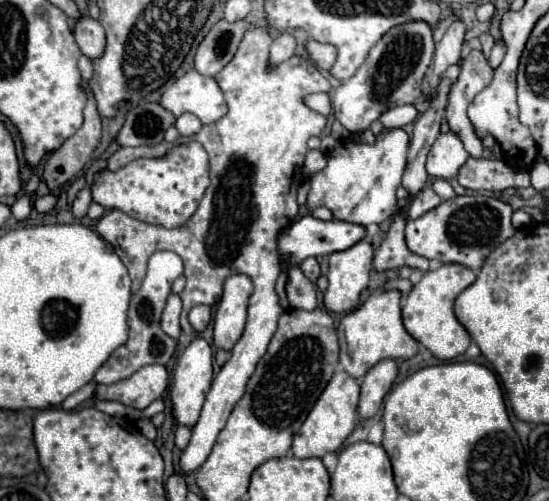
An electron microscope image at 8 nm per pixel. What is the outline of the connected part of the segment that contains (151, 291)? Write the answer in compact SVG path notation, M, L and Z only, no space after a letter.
M157 251L157 253L151 255L143 285L131 297L131 305L129 305L129 339L127 339L125 345L115 349L111 353L111 357L99 367L99 371L95 373L97 383L115 383L115 381L127 379L137 369L141 369L143 365L151 365L151 363L165 365L173 357L175 339L171 339L167 333L163 333L159 321L161 321L165 301L167 301L167 297L171 293L171 283L181 273L183 273L183 261L173 251Z

